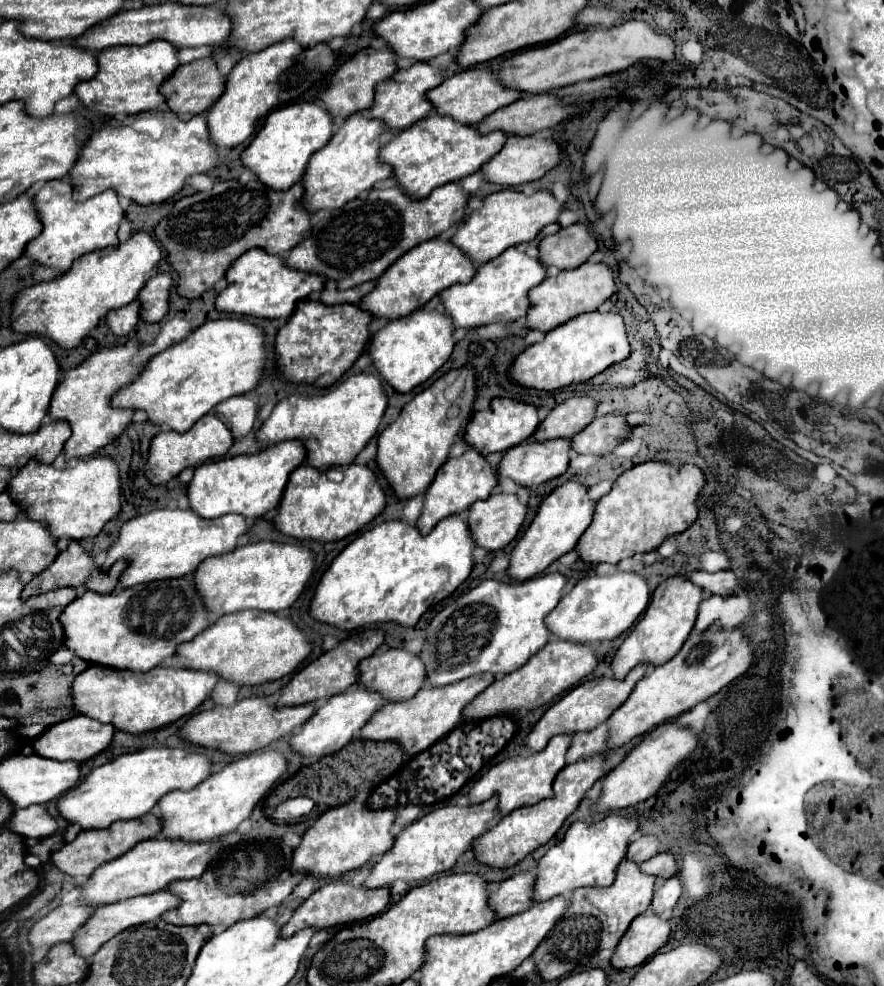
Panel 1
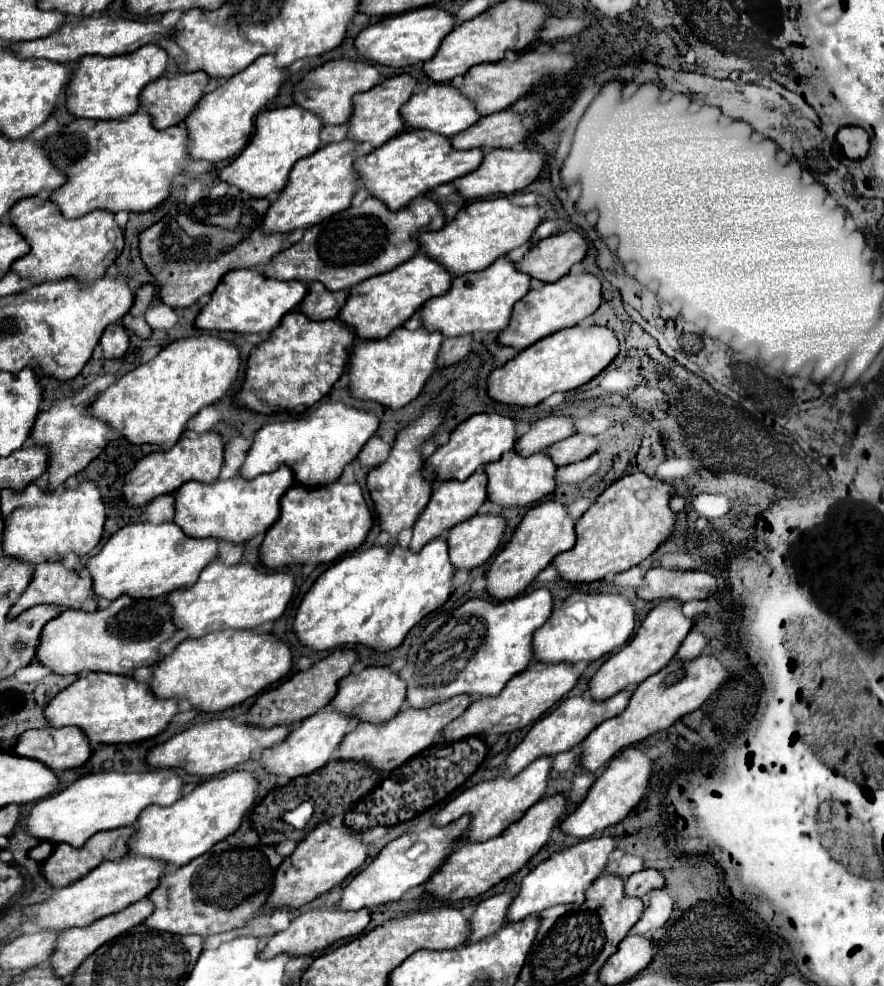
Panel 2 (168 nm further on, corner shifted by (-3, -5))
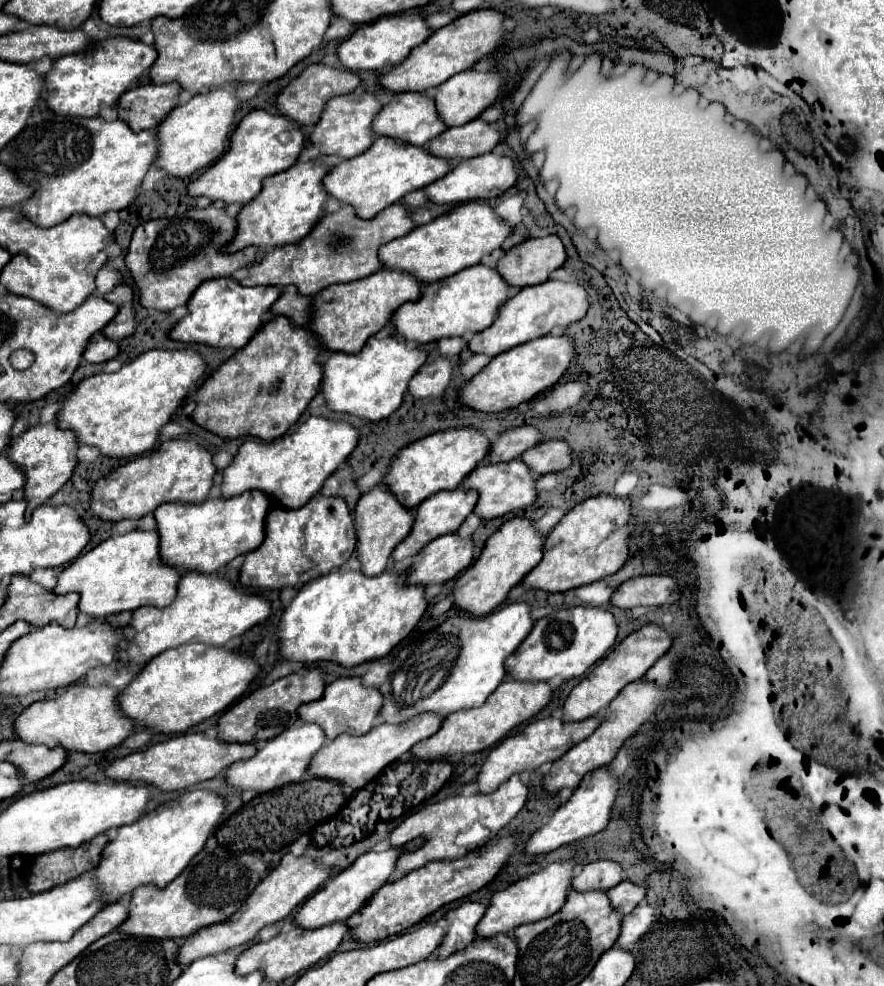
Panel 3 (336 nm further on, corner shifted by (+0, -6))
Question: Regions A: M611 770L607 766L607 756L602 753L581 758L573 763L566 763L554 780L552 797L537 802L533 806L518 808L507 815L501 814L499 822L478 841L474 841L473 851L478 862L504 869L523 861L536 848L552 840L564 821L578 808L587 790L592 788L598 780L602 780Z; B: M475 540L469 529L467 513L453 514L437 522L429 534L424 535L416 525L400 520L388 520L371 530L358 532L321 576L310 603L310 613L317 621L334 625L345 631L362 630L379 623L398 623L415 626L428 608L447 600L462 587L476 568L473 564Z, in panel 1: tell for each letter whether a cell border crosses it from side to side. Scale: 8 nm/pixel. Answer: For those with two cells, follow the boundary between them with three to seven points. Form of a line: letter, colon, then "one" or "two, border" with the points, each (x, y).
A: one
B: one

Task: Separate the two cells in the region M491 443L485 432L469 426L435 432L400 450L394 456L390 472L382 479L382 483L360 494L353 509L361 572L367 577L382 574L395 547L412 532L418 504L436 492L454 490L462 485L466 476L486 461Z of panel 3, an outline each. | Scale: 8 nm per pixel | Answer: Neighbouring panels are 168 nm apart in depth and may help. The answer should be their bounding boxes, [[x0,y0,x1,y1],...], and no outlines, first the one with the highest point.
[[382,426,491,510],[353,484,415,577]]

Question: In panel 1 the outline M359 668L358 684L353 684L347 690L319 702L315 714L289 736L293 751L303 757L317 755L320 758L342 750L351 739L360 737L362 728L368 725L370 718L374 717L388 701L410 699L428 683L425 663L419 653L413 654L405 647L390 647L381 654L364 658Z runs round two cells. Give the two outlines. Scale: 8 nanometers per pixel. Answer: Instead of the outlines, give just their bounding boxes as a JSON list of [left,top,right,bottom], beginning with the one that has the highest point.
[[359,647,428,701],[289,683,388,758]]

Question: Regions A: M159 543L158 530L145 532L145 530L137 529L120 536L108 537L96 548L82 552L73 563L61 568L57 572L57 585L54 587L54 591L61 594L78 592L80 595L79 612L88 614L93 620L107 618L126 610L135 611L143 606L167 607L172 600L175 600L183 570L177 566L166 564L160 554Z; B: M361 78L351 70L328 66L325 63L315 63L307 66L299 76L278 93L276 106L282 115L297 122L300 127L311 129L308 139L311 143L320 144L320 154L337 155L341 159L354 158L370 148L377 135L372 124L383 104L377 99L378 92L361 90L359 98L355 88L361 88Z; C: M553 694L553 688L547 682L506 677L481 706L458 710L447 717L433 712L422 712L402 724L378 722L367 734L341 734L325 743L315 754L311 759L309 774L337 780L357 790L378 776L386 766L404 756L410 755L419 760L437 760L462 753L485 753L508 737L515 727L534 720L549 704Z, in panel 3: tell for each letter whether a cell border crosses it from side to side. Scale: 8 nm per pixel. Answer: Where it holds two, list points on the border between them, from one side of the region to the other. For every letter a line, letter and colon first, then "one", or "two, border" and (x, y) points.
A: one
B: two, border (354, 93), (351, 92), (333, 97), (323, 108), (318, 121), (310, 128)
C: two, border (444, 717), (438, 730), (419, 741), (410, 750), (410, 754)

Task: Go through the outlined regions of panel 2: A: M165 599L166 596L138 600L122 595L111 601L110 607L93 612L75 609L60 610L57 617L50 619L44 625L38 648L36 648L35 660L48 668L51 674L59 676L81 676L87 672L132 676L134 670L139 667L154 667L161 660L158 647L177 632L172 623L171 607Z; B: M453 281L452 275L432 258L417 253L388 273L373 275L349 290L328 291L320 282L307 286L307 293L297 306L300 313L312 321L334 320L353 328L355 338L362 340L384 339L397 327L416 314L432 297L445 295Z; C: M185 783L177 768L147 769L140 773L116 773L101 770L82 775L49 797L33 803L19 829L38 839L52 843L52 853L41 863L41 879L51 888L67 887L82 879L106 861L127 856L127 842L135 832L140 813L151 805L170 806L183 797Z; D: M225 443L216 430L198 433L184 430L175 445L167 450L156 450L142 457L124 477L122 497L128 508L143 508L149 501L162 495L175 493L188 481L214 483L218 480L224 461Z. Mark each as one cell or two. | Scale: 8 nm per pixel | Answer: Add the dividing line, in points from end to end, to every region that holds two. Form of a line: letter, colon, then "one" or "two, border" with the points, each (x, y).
A: one
B: two, border (349, 290), (345, 301), (335, 316), (336, 318)
C: two, border (133, 827), (130, 825), (100, 830), (77, 847), (65, 842), (57, 843), (53, 846)
D: one

